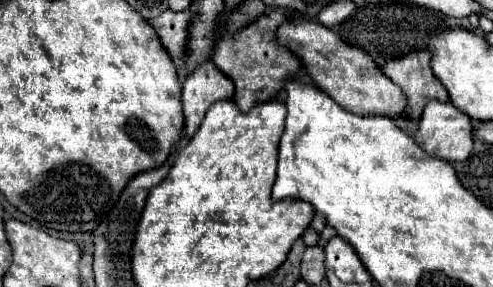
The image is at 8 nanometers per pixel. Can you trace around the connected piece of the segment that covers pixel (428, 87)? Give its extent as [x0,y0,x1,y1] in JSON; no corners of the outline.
[383,51,449,131]

